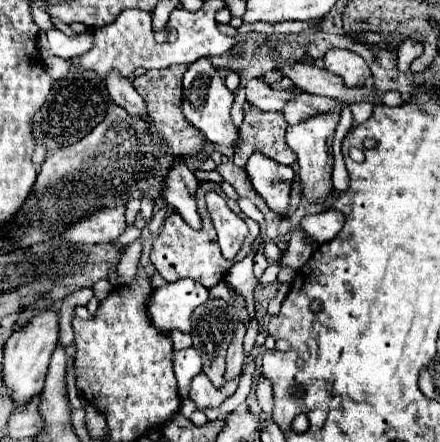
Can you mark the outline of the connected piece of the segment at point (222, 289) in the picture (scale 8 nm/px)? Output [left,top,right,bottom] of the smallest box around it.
[209,281,235,301]

